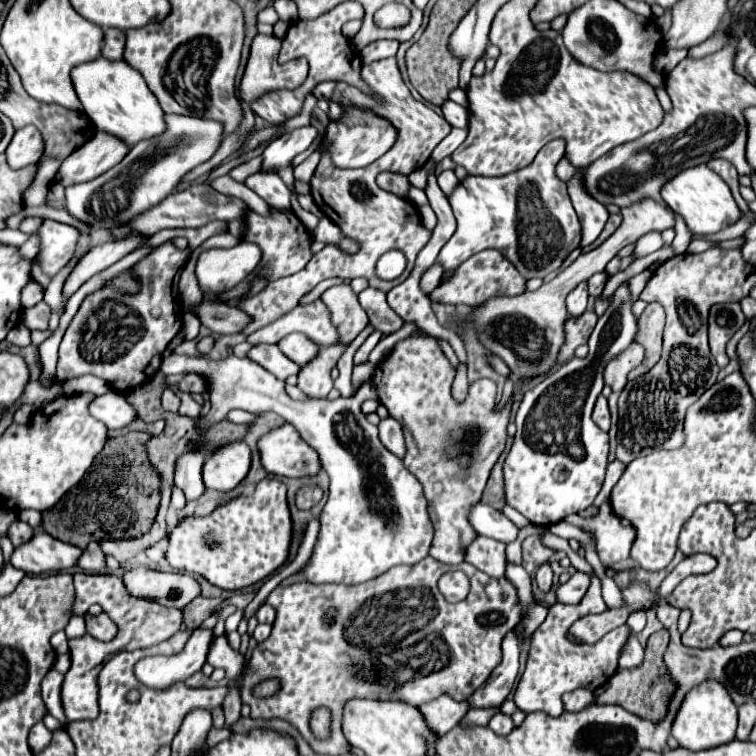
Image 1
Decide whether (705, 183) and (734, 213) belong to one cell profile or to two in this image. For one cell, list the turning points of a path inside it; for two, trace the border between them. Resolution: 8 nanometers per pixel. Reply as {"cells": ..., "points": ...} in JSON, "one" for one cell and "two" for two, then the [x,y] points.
{"cells":"one","points":[[713,195]]}

